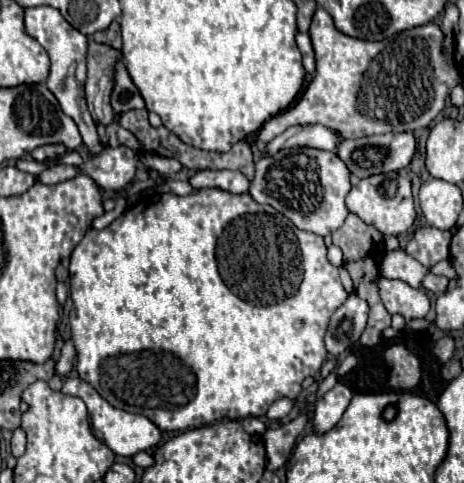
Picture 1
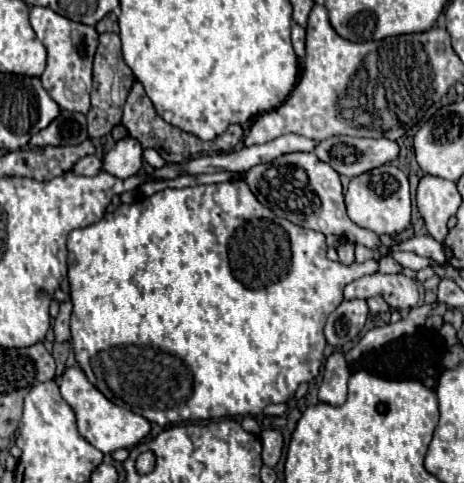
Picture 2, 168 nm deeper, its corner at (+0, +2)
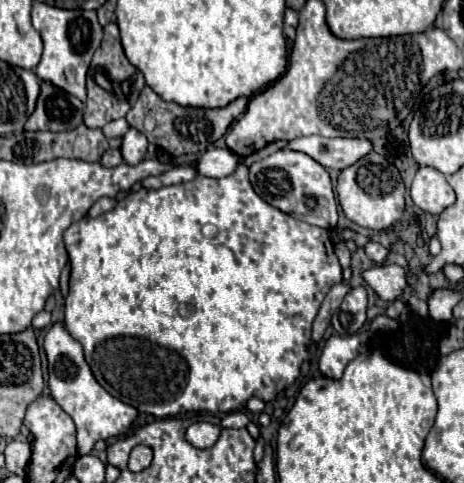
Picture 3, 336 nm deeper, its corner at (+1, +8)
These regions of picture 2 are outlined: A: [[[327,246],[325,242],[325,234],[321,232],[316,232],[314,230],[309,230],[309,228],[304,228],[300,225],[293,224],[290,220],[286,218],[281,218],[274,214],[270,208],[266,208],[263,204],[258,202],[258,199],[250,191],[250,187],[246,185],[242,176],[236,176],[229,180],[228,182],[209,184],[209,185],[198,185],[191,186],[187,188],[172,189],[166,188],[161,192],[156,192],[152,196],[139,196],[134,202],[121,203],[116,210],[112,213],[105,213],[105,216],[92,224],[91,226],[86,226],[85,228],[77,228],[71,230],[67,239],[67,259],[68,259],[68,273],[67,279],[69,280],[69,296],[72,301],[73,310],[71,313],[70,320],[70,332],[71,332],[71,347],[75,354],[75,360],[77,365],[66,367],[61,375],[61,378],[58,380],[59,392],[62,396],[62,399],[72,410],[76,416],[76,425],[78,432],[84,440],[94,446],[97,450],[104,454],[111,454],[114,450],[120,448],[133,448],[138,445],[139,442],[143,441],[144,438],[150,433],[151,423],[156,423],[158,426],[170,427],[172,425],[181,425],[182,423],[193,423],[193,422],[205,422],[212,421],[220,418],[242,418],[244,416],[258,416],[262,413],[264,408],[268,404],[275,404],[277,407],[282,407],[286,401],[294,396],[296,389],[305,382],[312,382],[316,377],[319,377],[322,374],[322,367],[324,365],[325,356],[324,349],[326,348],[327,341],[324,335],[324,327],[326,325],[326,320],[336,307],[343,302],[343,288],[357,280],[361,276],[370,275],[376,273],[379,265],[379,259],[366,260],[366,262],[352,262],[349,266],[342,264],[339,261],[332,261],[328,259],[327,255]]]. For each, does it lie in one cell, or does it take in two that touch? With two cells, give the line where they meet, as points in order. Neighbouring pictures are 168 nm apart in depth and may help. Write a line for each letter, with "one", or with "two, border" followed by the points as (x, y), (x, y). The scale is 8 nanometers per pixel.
A: two, border (76, 365), (113, 403), (142, 415), (150, 423)

